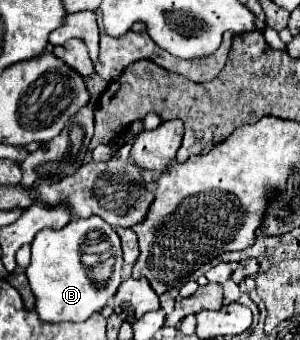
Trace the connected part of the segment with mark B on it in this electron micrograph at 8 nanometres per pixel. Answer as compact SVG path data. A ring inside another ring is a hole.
M100 217L88 219L72 219L62 229L42 229L36 239L32 241L32 261L26 269L32 293L36 295L36 311L42 321L48 323L62 323L62 321L86 321L92 313L100 311L108 299L116 293L118 285L122 283L123 253L121 240L115 230L104 223ZM90 231L100 231L112 245L112 275L104 285L96 285L82 263L82 241Z

